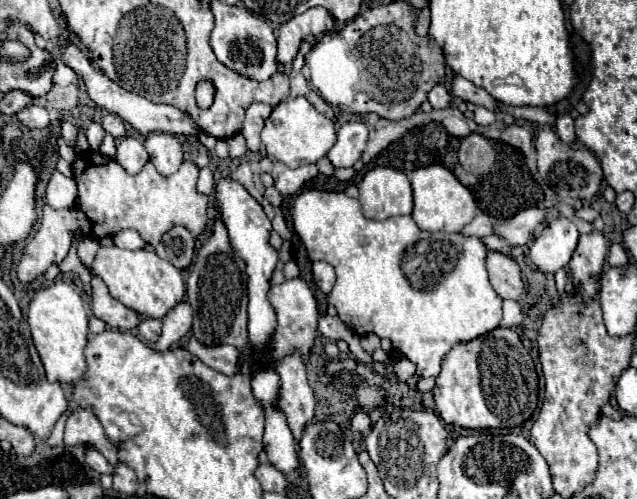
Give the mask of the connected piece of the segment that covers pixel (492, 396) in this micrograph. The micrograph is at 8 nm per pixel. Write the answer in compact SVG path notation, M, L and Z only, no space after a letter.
M496 328L486 336L460 342L448 352L432 394L446 424L470 430L510 428L526 422L536 410L538 374L518 334L512 328Z

